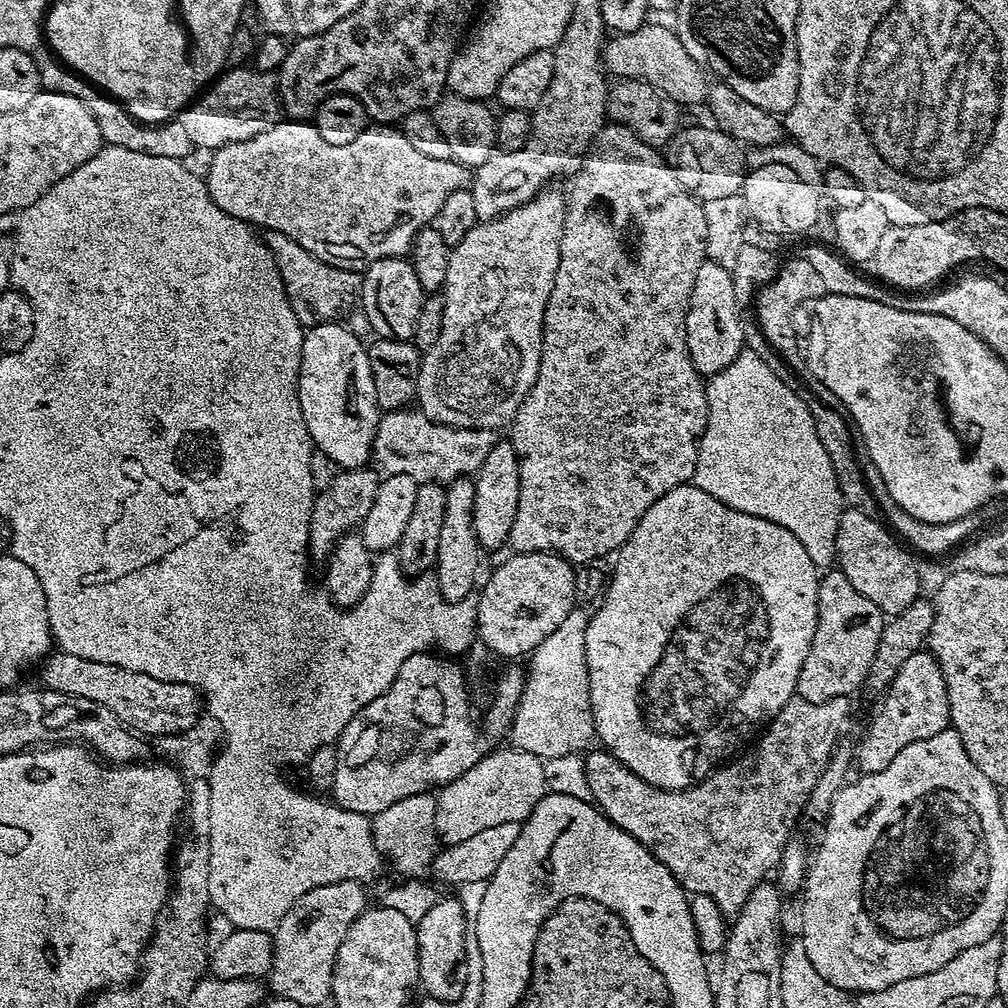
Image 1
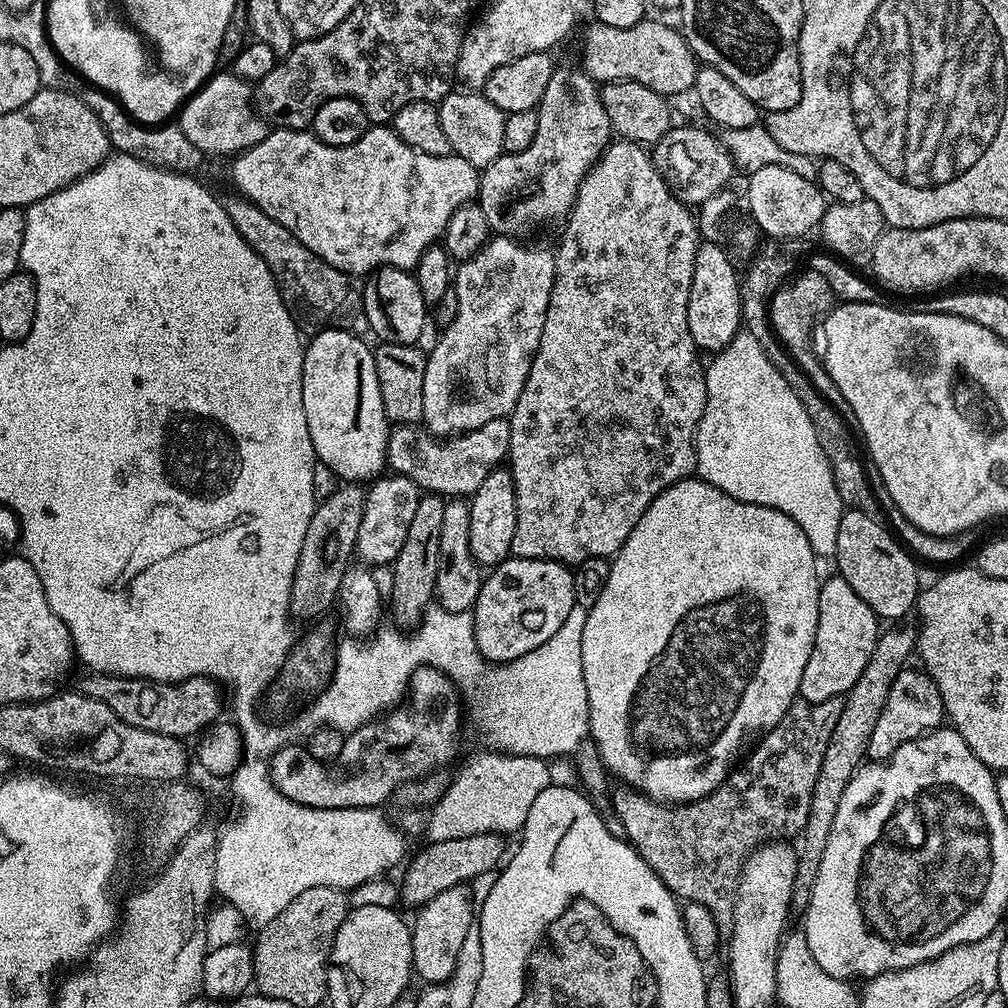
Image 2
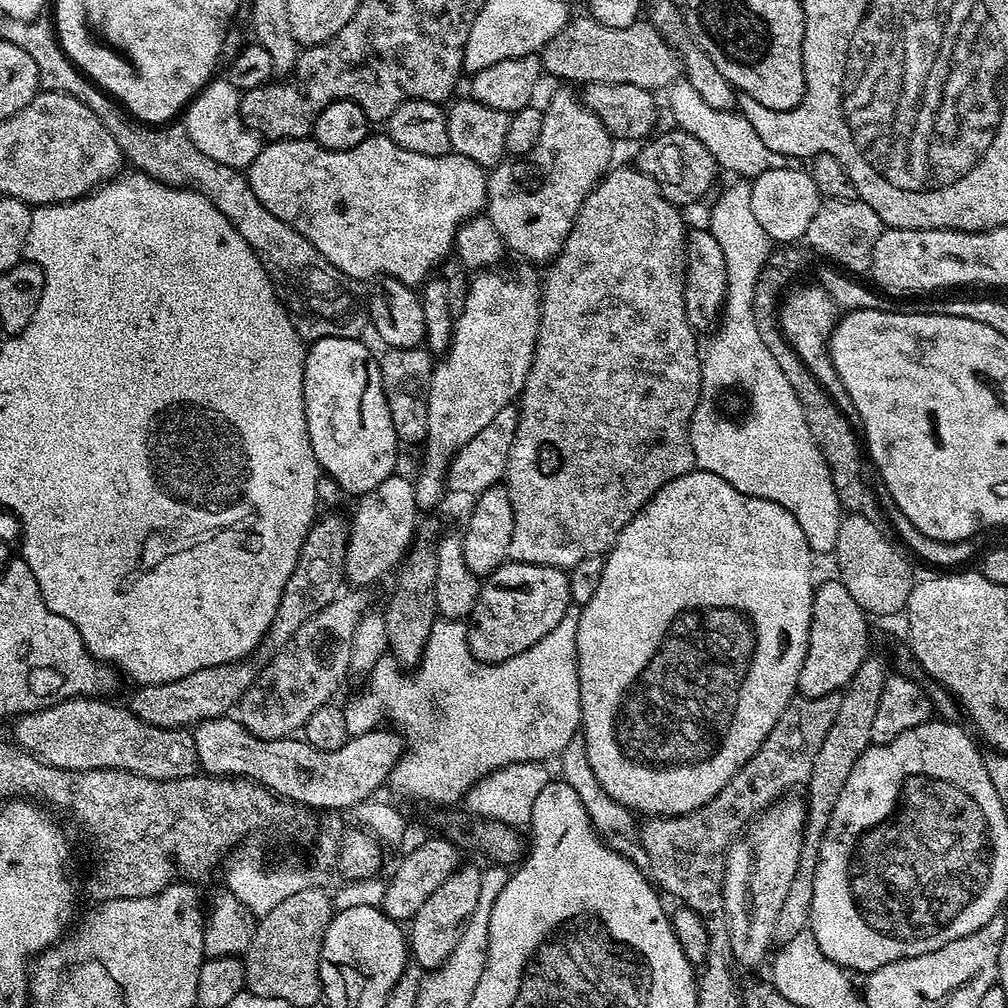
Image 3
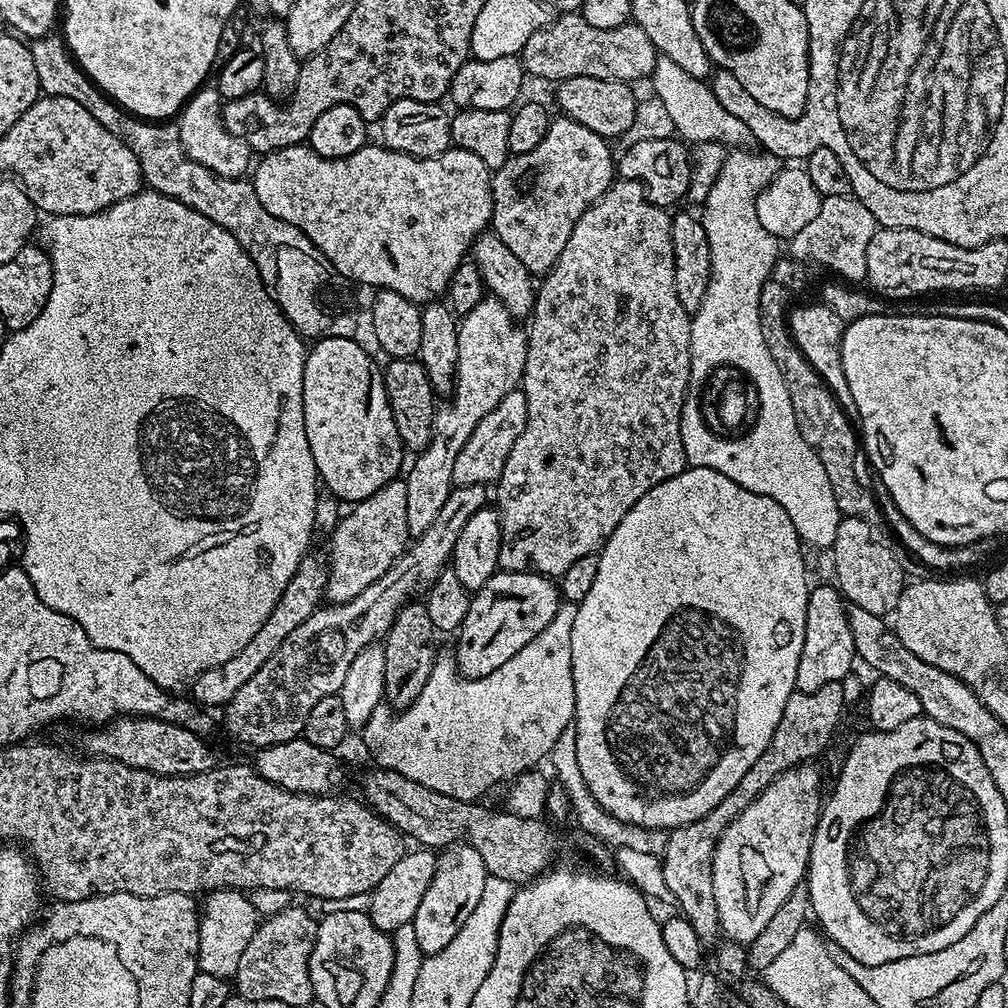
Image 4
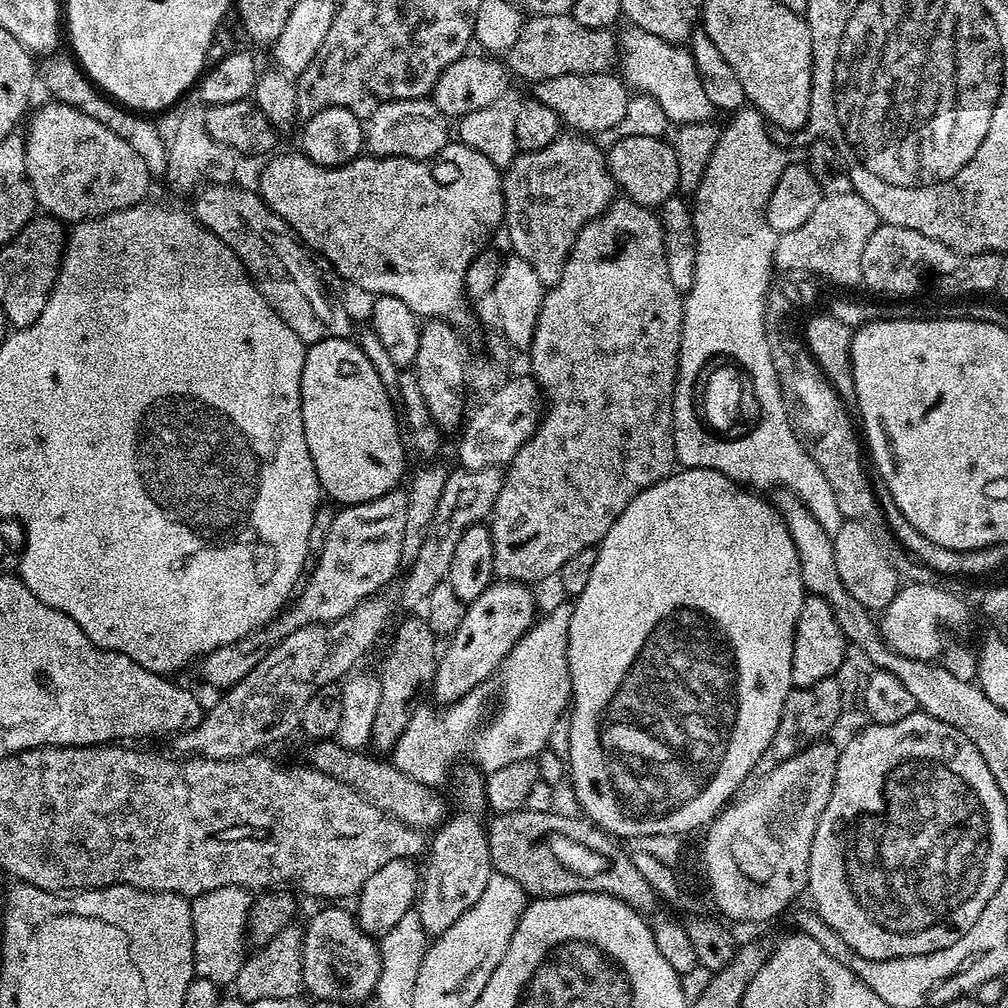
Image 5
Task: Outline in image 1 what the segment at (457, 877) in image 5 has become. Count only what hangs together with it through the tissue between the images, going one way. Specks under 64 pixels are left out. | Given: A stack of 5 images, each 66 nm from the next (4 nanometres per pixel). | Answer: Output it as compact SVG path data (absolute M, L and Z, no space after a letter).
M455 895L437 899L436 904L430 908L426 918L415 924L418 946L418 974L419 987L424 987L429 997L433 1000L457 1000L466 986L466 978L462 972L462 965L466 957L466 938L470 934L470 914L462 906L462 902Z

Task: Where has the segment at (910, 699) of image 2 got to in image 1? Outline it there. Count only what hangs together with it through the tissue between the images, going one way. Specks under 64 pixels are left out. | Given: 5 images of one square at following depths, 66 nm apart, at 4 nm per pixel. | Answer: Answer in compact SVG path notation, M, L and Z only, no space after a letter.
M921 650L907 658L898 672L894 682L890 682L888 691L883 693L880 709L864 736L864 741L854 748L854 764L861 773L867 774L886 770L910 742L922 742L922 738L934 738L942 730L950 727L950 698L946 694L946 678L932 656L931 651Z

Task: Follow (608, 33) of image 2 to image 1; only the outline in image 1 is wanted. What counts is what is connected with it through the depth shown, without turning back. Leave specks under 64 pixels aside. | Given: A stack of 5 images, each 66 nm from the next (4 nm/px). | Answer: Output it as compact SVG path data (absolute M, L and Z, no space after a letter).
M645 22L638 30L612 34L604 41L602 63L605 73L612 78L641 80L666 94L674 103L703 105L708 98L710 76L703 64L694 62L676 37L675 31L664 24Z

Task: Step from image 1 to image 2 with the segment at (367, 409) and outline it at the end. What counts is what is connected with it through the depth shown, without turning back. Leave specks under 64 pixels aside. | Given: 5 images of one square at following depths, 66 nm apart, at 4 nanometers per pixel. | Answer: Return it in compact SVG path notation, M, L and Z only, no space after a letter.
M328 328L307 341L302 362L302 410L306 410L306 426L310 426L310 442L314 442L316 459L330 466L344 482L372 482L385 471L388 463L387 444L390 421L382 406L382 390L378 390L378 374L374 370L373 349L360 341L359 335Z

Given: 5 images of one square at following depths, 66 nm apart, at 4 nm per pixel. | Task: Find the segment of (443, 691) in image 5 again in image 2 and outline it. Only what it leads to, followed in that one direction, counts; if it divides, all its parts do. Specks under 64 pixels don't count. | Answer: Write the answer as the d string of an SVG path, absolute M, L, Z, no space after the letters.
M517 556L503 560L489 572L492 573L484 576L484 584L480 587L476 606L471 611L474 618L474 638L485 660L494 664L506 664L510 660L532 655L533 650L542 646L542 642L546 642L546 638L554 635L564 625L566 618L573 615L576 599L573 569L569 565L559 564L557 560Z

